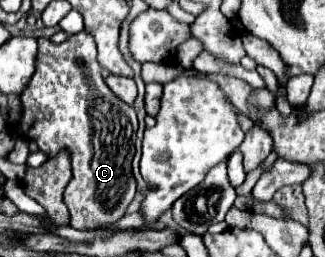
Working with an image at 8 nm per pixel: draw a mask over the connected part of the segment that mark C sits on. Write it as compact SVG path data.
M88 32L68 36L62 44L38 38L38 66L22 92L22 120L16 132L36 140L48 156L68 148L72 154L72 180L64 190L70 210L70 226L76 230L96 230L116 224L136 194L132 174L134 142L138 120L132 106L120 102L100 76L96 42Z

